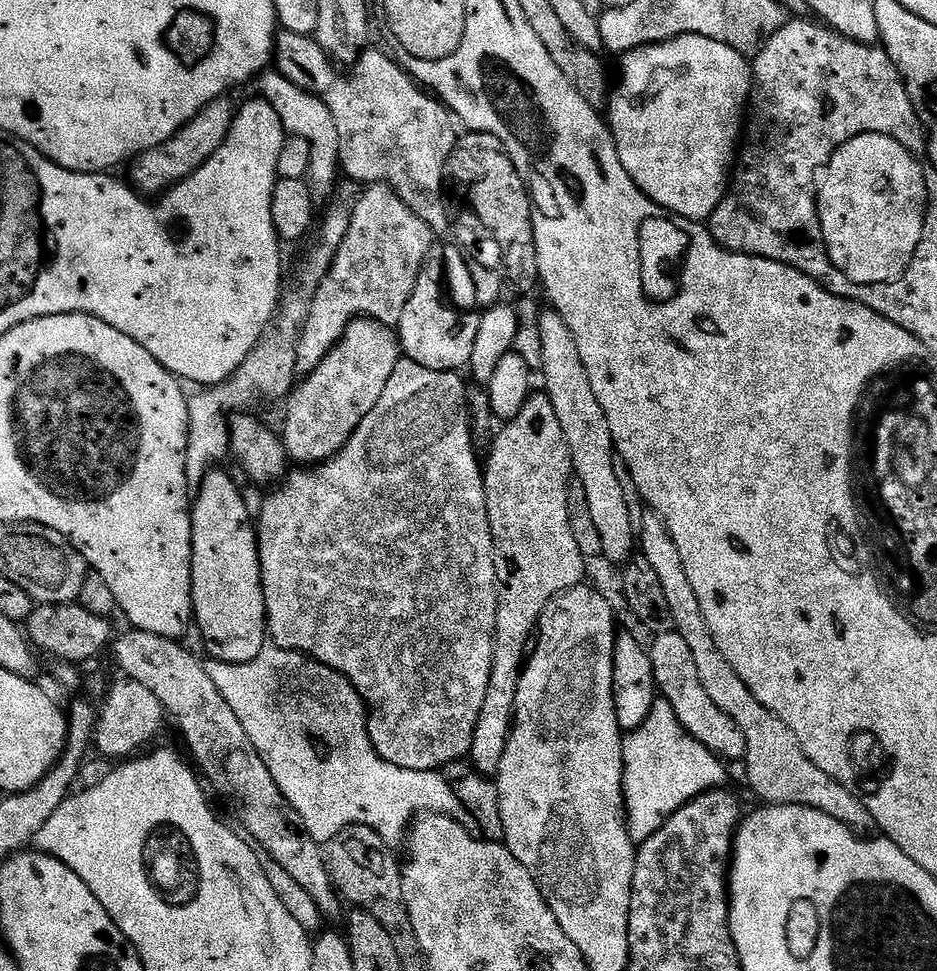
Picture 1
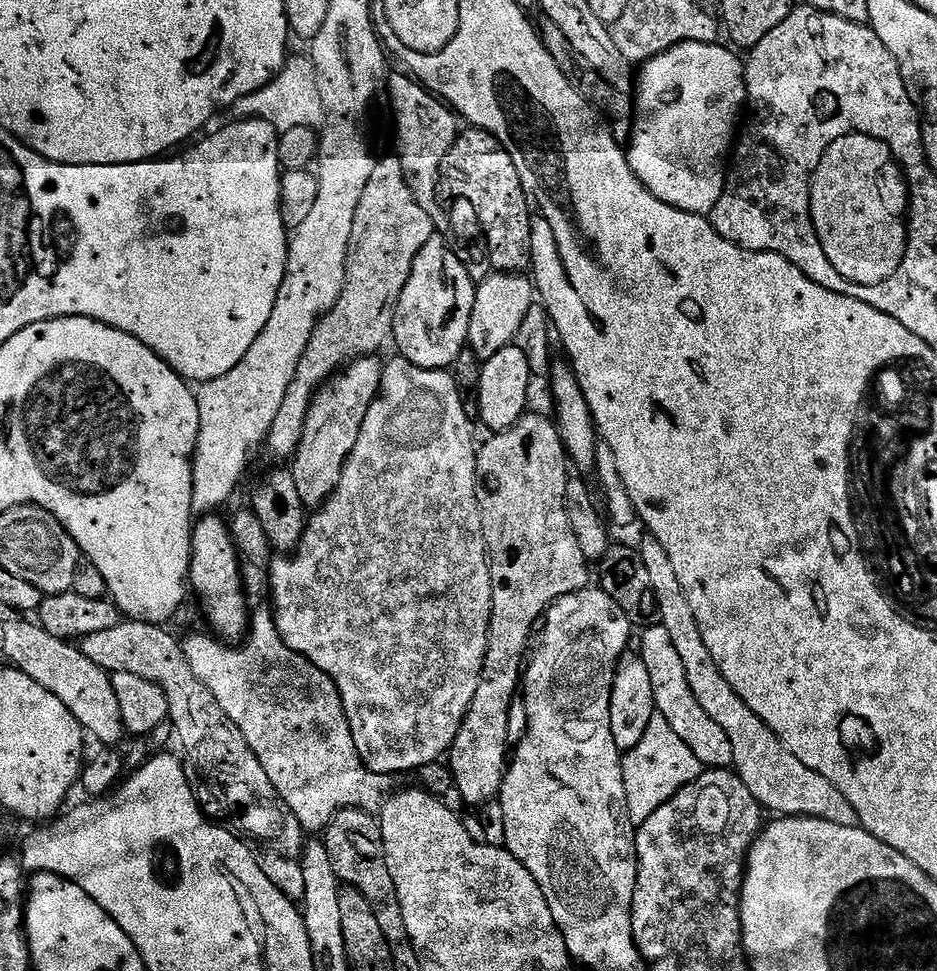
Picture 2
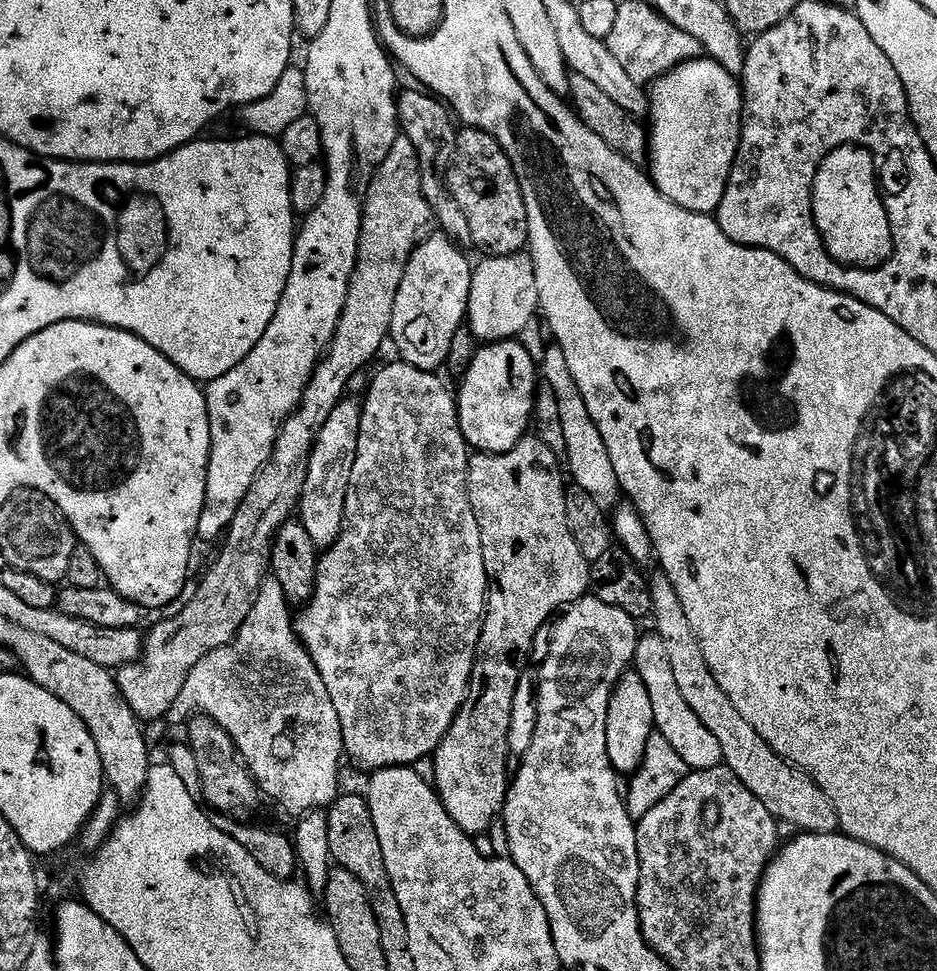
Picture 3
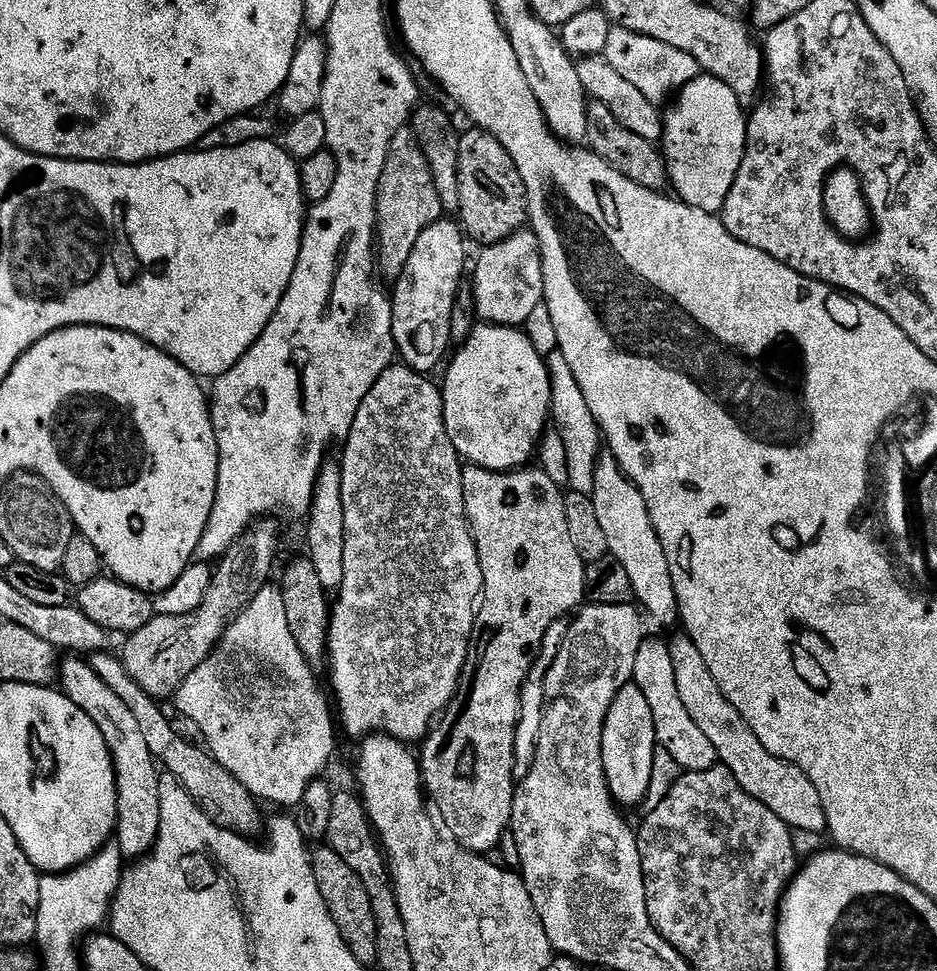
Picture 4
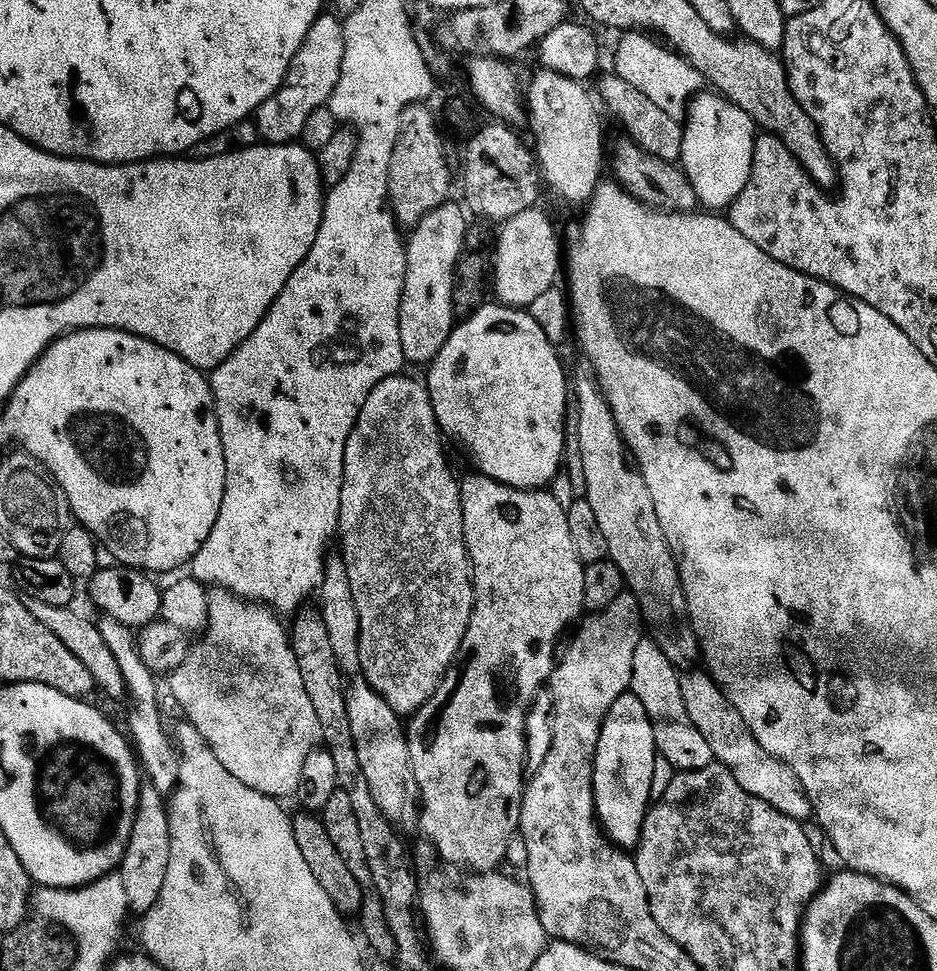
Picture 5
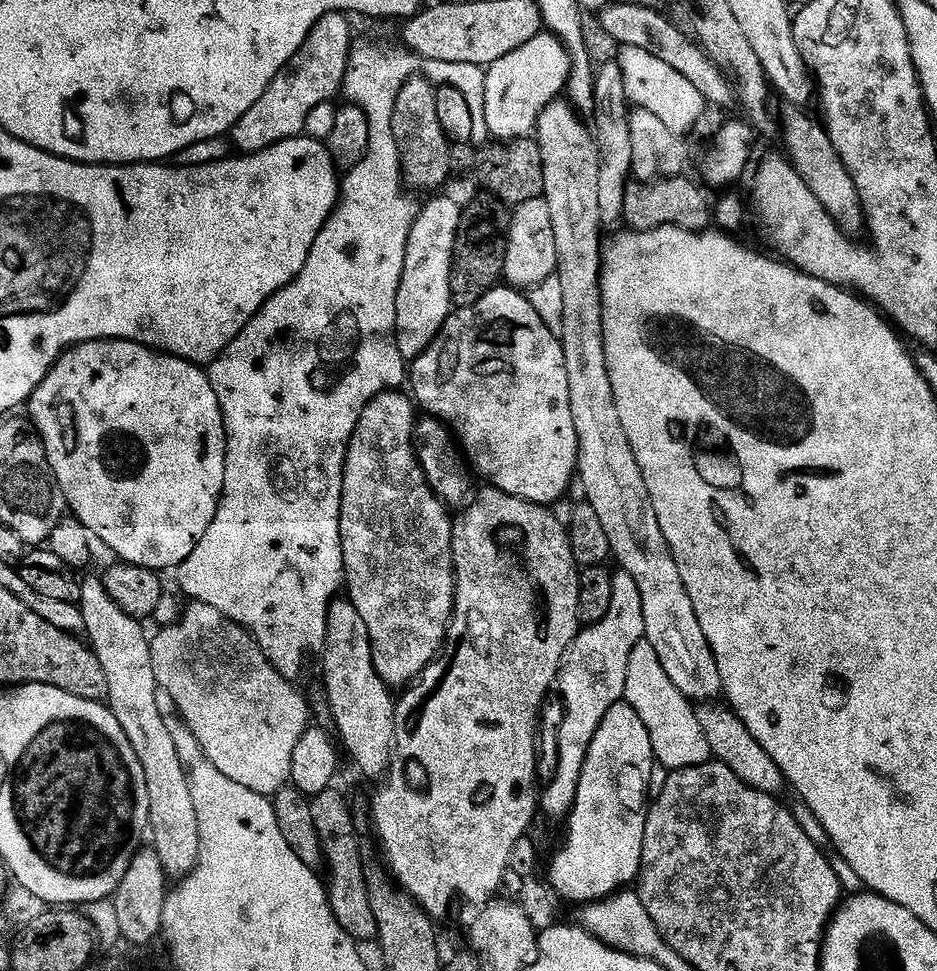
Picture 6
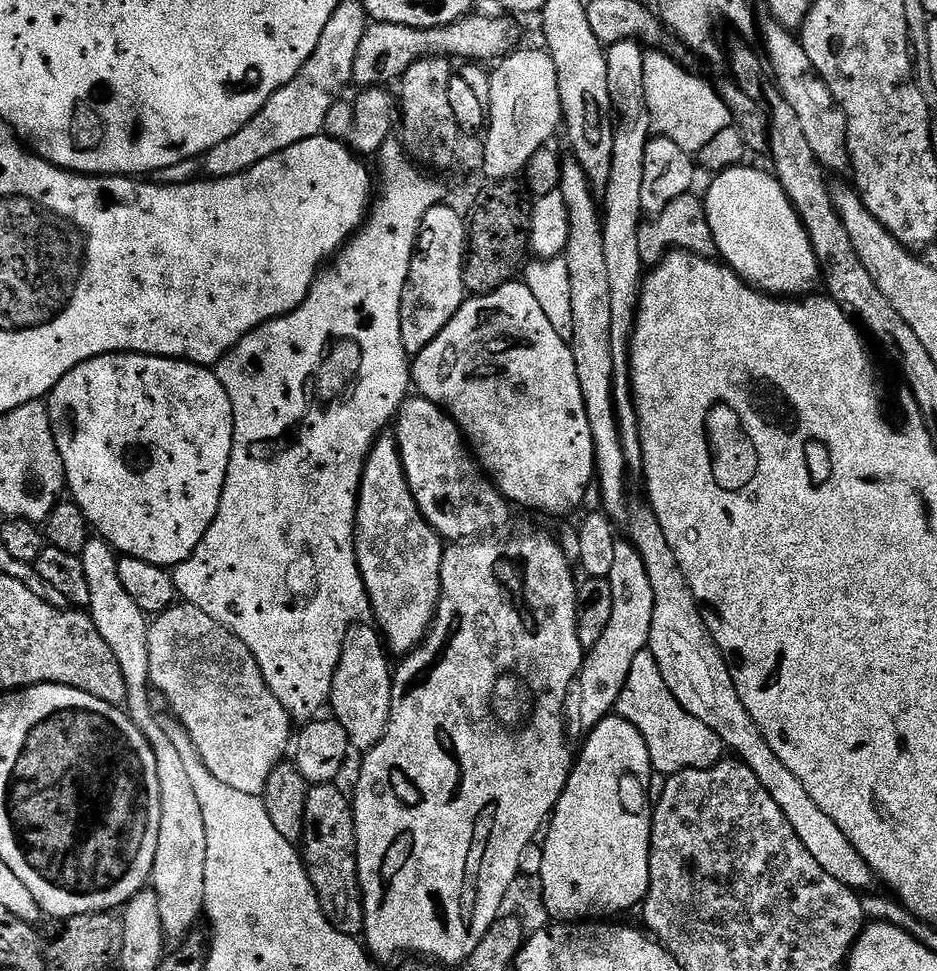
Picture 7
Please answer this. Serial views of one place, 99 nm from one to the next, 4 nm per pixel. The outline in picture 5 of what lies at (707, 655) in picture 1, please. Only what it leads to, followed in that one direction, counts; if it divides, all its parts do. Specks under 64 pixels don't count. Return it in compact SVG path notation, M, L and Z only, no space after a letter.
M685 671L680 677L682 686L682 702L686 702L686 714L690 714L690 722L698 726L702 738L710 742L713 757L734 774L738 786L746 790L746 794L754 794L754 798L762 798L778 814L786 814L786 818L794 818L801 822L813 819L812 803L802 790L798 778L778 758L774 758L755 738L746 726L742 714L734 710L734 706L724 697L724 690L708 675L707 671Z

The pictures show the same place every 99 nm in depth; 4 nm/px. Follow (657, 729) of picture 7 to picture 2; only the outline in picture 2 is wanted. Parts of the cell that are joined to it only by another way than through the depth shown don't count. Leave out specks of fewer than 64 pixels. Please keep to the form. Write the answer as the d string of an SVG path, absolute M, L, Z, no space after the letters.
M658 622L645 627L640 636L638 654L642 662L646 662L646 671L650 674L650 683L654 686L654 702L656 711L670 726L674 726L674 734L690 746L690 750L704 763L708 770L728 770L732 768L734 746L730 746L730 738L726 738L726 730L698 706L690 686L686 682L686 672L682 660L678 658L678 650L674 650L674 642L670 642L670 633Z

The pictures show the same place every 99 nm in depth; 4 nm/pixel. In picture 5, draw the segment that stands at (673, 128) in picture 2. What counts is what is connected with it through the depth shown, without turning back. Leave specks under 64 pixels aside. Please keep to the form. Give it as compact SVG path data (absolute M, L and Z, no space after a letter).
M704 90L689 103L683 130L678 164L683 168L686 178L690 178L690 186L694 186L697 201L703 207L705 204L708 210L731 209L738 194L746 190L746 182L750 182L758 135L750 114L715 91Z

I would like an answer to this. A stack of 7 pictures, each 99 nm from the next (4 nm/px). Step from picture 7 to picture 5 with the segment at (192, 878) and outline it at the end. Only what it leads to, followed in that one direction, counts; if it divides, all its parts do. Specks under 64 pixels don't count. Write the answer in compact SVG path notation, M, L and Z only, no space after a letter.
M107 618L99 621L98 627L106 646L110 646L110 654L114 654L114 662L118 662L118 670L124 679L127 699L132 699L132 713L128 716L128 728L135 755L143 775L148 775L147 783L161 794L171 794L176 788L176 780L182 771L182 760L176 757L176 748L170 737L164 733L164 724L160 721L160 708L156 705L157 677L148 669L146 662L140 657L140 645L135 631L122 626L116 620Z

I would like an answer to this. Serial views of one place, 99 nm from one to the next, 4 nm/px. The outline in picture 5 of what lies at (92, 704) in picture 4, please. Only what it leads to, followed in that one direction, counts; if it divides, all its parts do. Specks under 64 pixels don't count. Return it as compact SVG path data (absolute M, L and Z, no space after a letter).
M144 786L139 789L139 804L136 810L136 817L133 820L132 833L126 846L124 861L120 863L119 874L124 887L124 898L129 909L132 908L136 914L143 914L149 911L156 904L158 894L162 890L162 882L166 880L166 870L170 866L170 822L168 821L168 807L161 792L154 790L151 786Z

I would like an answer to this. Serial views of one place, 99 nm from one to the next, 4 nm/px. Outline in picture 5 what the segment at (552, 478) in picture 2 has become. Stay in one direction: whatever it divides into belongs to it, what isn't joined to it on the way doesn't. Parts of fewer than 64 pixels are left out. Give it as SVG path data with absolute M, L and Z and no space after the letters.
M471 475L460 480L460 497L464 515L464 541L472 563L472 589L476 591L476 601L472 607L468 629L462 638L462 646L458 650L456 660L441 678L436 693L411 717L412 725L410 723L407 725L406 735L408 737L408 757L412 767L411 779L415 787L416 784L420 787L420 800L424 803L424 813L420 816L420 828L424 831L425 838L440 851L442 859L449 860L449 862L444 862L452 866L459 866L472 874L483 874L497 871L505 863L510 838L518 832L520 827L520 811L526 787L524 755L528 752L528 707L531 706L536 691L543 684L545 687L551 681L554 661L558 656L556 643L559 642L560 635L572 623L575 625L585 615L584 569L586 566L578 558L578 554L574 554L574 541L570 538L570 522L565 505L563 503L560 505L551 496L551 491L511 488L502 482L491 480L489 476Z

